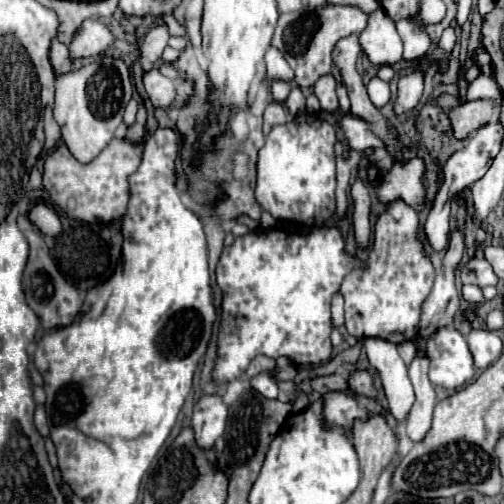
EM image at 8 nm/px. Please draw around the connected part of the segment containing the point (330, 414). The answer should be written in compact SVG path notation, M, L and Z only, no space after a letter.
M329 393L325 397L325 417L327 425L345 425L351 427L355 419L367 419L367 411L359 409L357 399L345 393Z

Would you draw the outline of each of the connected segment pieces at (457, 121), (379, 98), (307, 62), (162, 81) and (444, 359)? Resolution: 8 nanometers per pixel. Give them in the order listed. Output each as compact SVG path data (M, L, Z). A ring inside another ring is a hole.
M477 99L461 103L459 107L450 108L446 113L453 125L453 137L463 141L497 117L497 105L485 99Z
M373 77L367 85L367 91L369 91L369 99L373 101L375 107L383 107L389 99L391 99L391 93L389 93L389 85L385 81L381 81L379 77Z
M327 5L319 9L301 9L279 17L273 45L283 53L291 69L295 71L295 83L303 89L313 87L313 83L331 71L331 51L335 43L351 33L361 33L367 25L367 13L349 5Z
M157 69L149 71L143 75L143 83L145 83L145 91L149 95L149 101L153 107L169 107L175 99L175 91L173 91L173 79L161 75Z
M451 327L439 329L429 339L413 341L419 349L419 355L427 355L431 359L429 379L435 385L445 389L459 389L469 383L475 375L473 357L467 347L465 337Z

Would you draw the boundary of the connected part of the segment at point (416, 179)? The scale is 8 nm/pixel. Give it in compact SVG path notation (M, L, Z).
M421 157L397 161L381 181L377 197L381 203L403 199L405 203L421 211L421 201L425 201L423 181L425 181L425 161Z

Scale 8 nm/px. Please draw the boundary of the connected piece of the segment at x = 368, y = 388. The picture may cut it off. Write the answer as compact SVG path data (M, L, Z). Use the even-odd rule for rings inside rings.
M355 371L349 375L349 383L351 383L351 389L359 395L367 395L367 397L375 397L377 391L373 387L373 379L367 371Z

